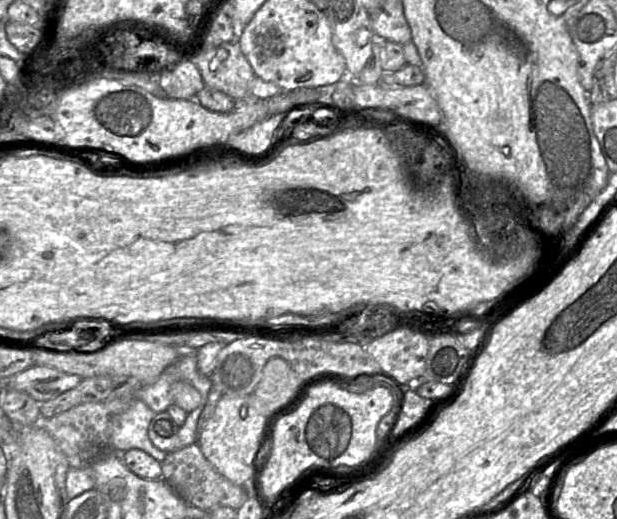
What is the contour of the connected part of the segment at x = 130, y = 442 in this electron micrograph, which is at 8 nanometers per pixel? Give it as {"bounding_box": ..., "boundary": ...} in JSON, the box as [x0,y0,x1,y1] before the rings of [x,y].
{"bounding_box":[110,398,167,462],"boundary":[[[139,398],[131,400],[131,406],[111,419],[110,447],[117,453],[140,449],[155,460],[162,462],[167,452],[153,445],[148,436],[148,427],[155,412]]]}

